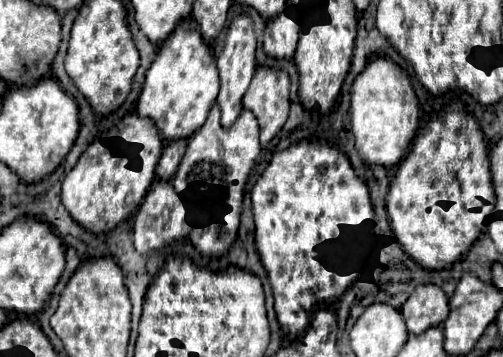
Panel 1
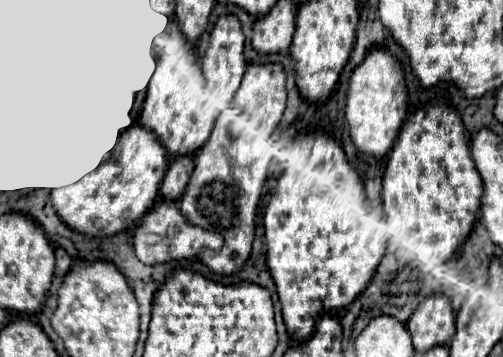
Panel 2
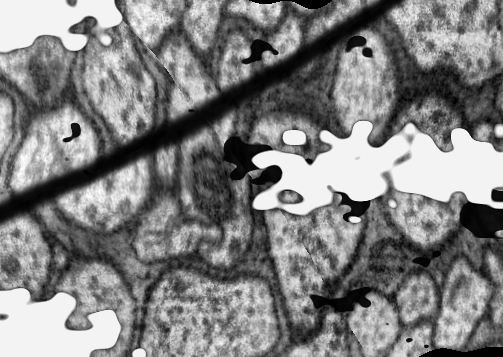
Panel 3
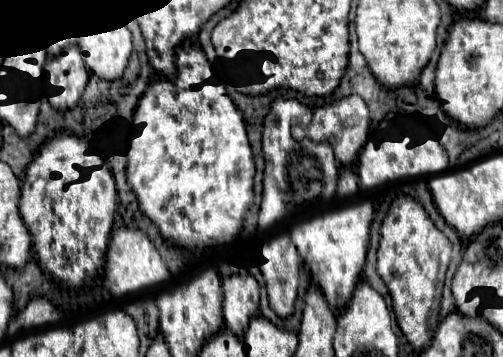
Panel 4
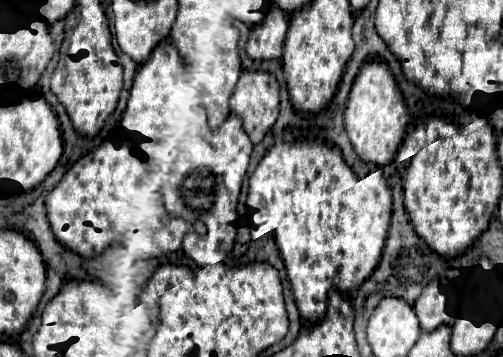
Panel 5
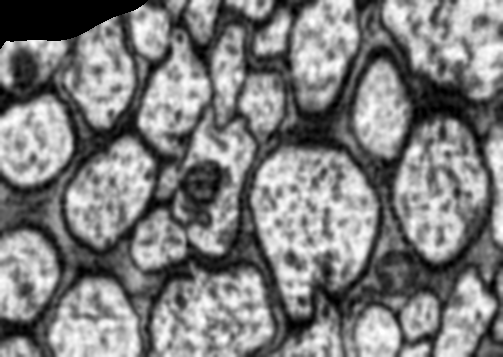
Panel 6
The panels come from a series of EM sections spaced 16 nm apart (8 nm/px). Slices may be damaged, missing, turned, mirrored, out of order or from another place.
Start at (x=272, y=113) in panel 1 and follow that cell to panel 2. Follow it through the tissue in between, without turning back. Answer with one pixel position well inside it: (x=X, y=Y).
(x=262, y=90)

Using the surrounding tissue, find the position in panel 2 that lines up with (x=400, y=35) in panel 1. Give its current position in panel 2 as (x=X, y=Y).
(x=402, y=25)

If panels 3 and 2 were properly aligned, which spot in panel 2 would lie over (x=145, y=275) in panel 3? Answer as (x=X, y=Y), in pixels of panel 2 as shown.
(x=148, y=279)

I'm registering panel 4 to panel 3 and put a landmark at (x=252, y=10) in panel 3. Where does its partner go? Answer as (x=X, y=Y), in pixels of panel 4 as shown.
(x=274, y=340)

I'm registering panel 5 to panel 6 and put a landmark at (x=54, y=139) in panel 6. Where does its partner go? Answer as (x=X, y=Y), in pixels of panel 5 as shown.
(x=41, y=146)

